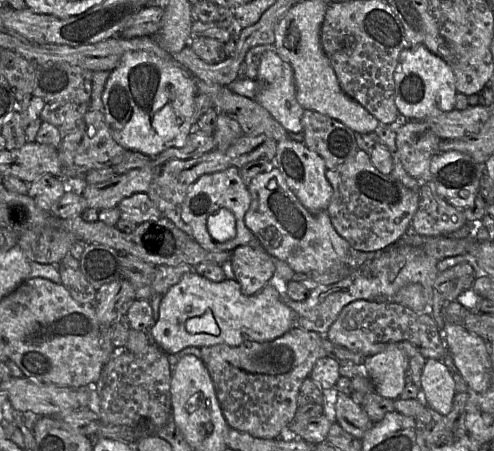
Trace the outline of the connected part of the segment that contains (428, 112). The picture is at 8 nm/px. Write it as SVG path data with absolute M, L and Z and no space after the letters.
M424 45L410 47L401 52L394 71L394 83L395 104L402 119L423 120L455 109L455 74L442 58L433 54Z

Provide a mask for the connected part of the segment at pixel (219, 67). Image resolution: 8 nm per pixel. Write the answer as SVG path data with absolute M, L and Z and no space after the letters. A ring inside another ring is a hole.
M190 44L180 52L169 54L195 79L206 83L228 86L239 78L240 64L236 58L226 58L218 64L207 64L194 53Z

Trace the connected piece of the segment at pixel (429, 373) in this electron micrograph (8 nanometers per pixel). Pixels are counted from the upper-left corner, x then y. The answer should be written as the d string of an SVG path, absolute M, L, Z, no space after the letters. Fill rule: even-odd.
M426 359L421 387L426 405L444 416L451 412L456 395L455 381L442 359Z

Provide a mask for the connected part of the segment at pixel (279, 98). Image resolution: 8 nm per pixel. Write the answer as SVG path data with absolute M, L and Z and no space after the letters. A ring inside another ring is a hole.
M274 48L263 53L256 77L256 101L263 106L289 134L303 132L305 109L298 102L293 69Z

